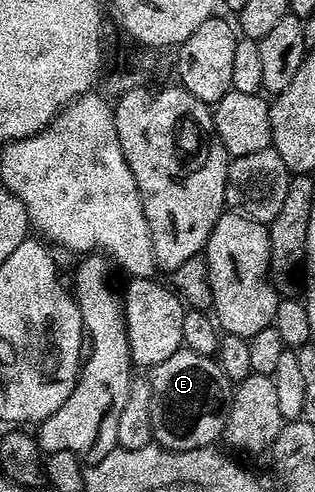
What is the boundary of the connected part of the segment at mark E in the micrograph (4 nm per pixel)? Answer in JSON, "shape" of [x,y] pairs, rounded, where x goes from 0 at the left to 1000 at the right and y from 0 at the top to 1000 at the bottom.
{"shape":[[[597,709],[543,717],[530,734],[467,762],[479,783],[486,900],[537,917],[673,909],[711,886],[721,848],[740,829],[743,780],[708,758],[686,728]]]}

